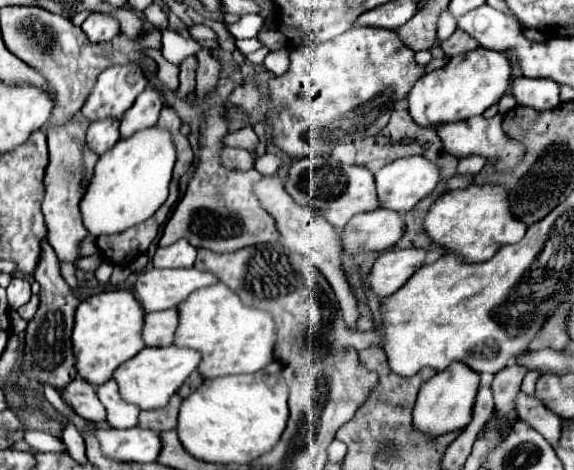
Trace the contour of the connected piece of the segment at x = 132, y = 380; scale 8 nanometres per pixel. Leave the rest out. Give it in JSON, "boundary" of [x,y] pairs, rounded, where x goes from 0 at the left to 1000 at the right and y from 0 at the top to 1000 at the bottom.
{"boundary":[[[307,734],[254,738],[237,760],[213,772],[202,785],[199,806],[206,811],[209,840],[223,857],[233,857],[247,870],[279,870],[293,862],[296,845],[317,823],[317,815],[331,802],[331,794],[345,785],[348,764],[352,755],[341,743],[328,743],[328,738],[307,738]]]}

